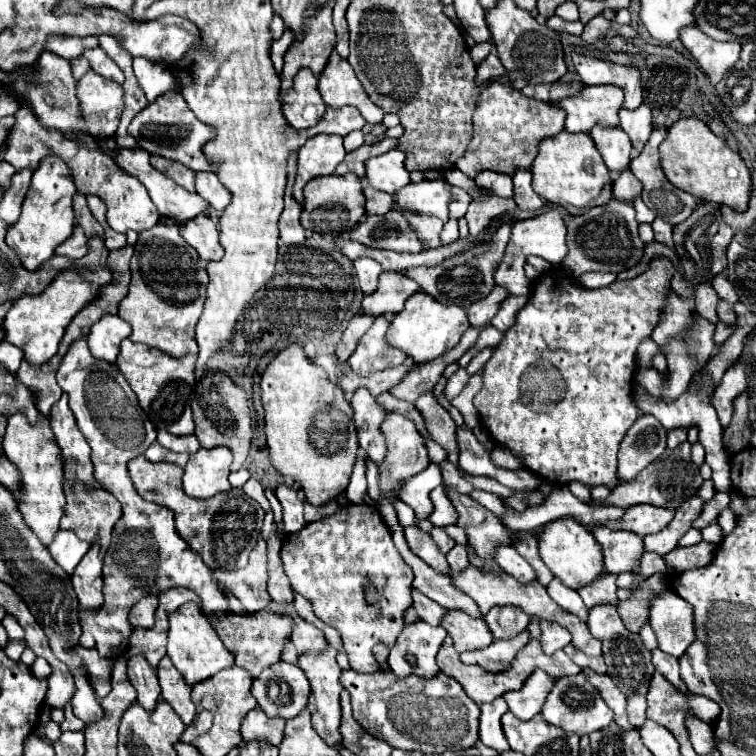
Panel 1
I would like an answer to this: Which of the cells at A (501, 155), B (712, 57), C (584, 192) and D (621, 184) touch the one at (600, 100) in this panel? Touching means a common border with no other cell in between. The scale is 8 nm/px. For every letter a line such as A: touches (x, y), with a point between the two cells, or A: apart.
A: touches (561, 111)
B: apart
C: touches (576, 132)
D: apart

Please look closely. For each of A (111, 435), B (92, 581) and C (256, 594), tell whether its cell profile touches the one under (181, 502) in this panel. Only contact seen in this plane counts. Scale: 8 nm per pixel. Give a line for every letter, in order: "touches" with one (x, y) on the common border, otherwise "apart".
A: touches (169, 509)
B: apart
C: touches (245, 562)

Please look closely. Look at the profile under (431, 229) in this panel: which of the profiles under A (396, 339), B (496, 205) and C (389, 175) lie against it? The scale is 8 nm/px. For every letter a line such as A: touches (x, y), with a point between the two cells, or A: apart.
A: apart
B: apart
C: apart

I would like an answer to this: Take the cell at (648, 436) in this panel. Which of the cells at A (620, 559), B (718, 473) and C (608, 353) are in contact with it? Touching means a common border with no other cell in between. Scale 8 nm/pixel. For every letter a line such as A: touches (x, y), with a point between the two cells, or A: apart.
A: apart
B: touches (656, 418)
C: touches (619, 448)

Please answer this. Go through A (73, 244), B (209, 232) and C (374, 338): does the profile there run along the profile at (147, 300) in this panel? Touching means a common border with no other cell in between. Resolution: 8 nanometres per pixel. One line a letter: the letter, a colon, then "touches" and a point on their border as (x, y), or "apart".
A: apart
B: touches (189, 244)
C: apart

